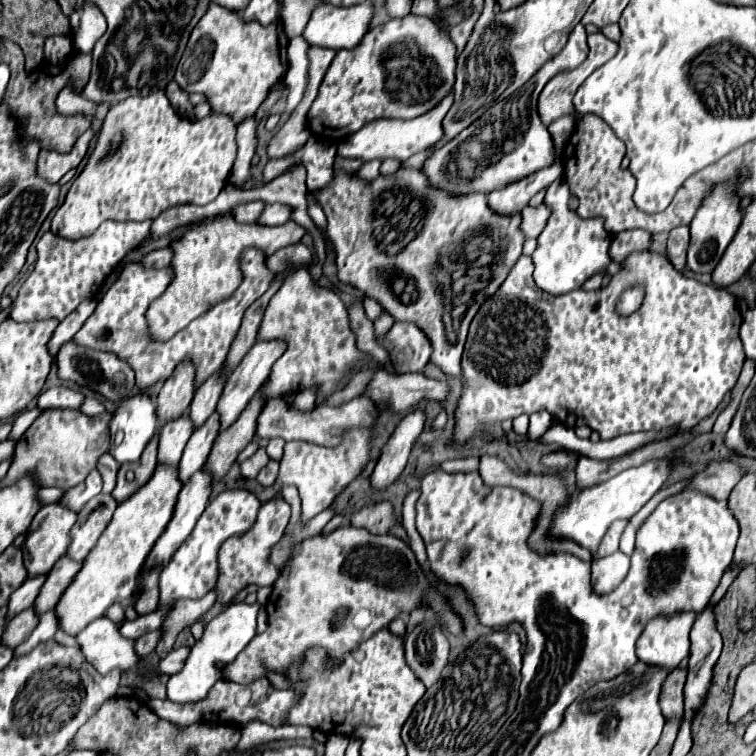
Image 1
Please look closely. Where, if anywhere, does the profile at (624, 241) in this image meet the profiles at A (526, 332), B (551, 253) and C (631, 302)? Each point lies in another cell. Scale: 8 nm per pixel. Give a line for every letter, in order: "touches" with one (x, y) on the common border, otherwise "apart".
A: touches (633, 251)
B: touches (609, 247)
C: apart

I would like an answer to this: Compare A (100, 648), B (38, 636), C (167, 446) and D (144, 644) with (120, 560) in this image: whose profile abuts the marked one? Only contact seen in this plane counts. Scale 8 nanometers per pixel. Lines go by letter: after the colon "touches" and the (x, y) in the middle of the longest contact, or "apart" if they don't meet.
A: touches (86, 625)
B: touches (57, 618)
C: touches (167, 463)
D: apart

